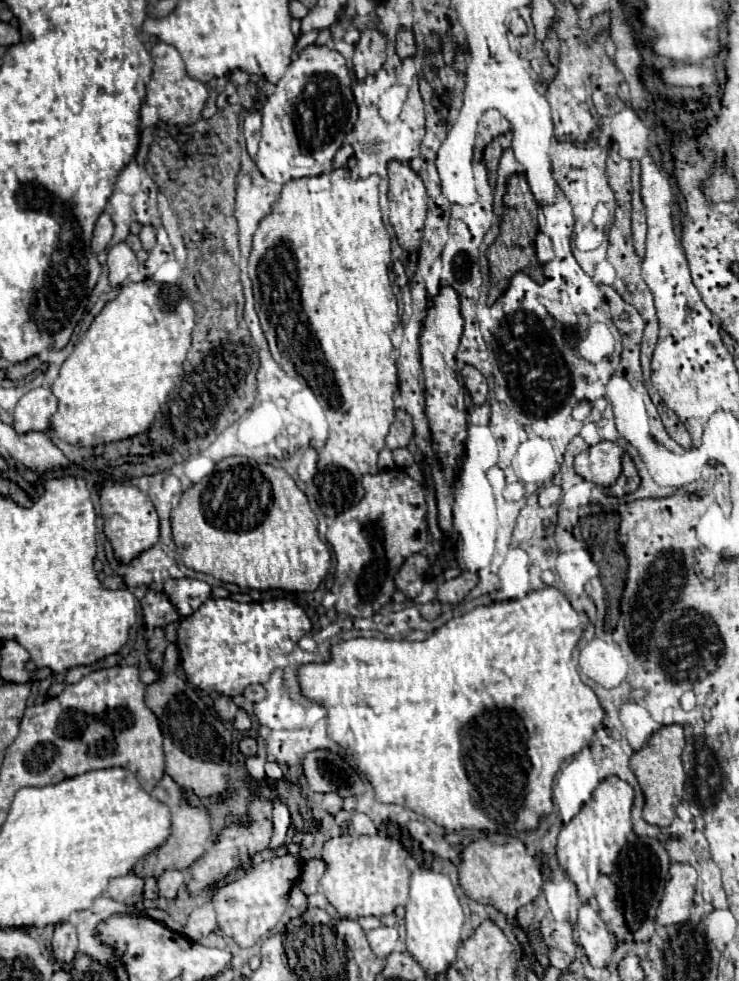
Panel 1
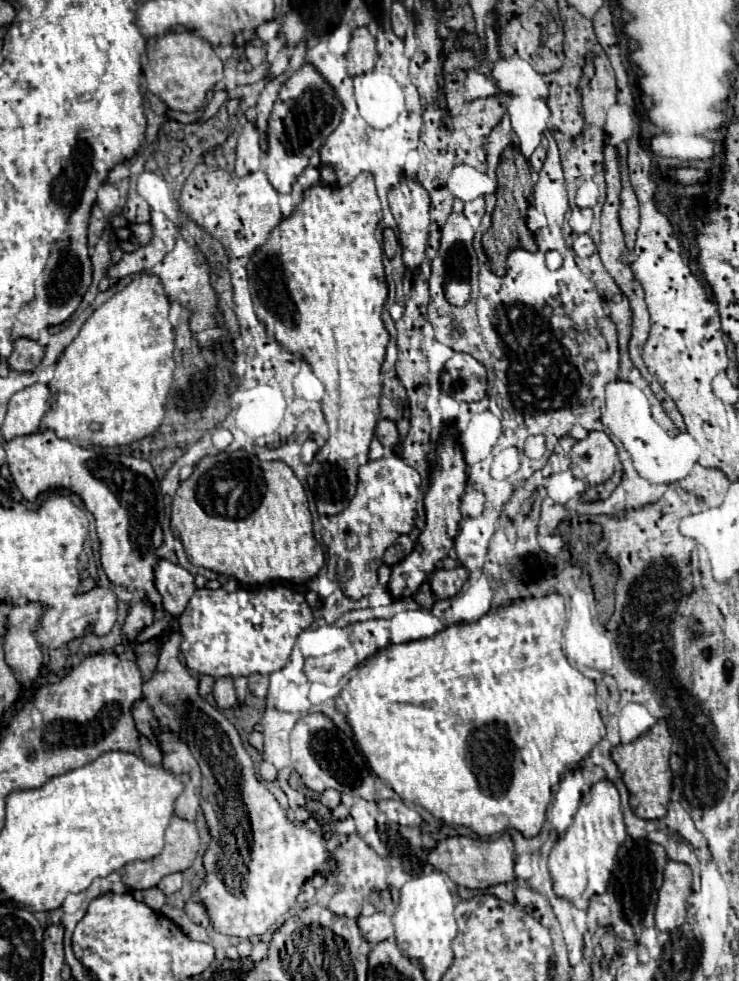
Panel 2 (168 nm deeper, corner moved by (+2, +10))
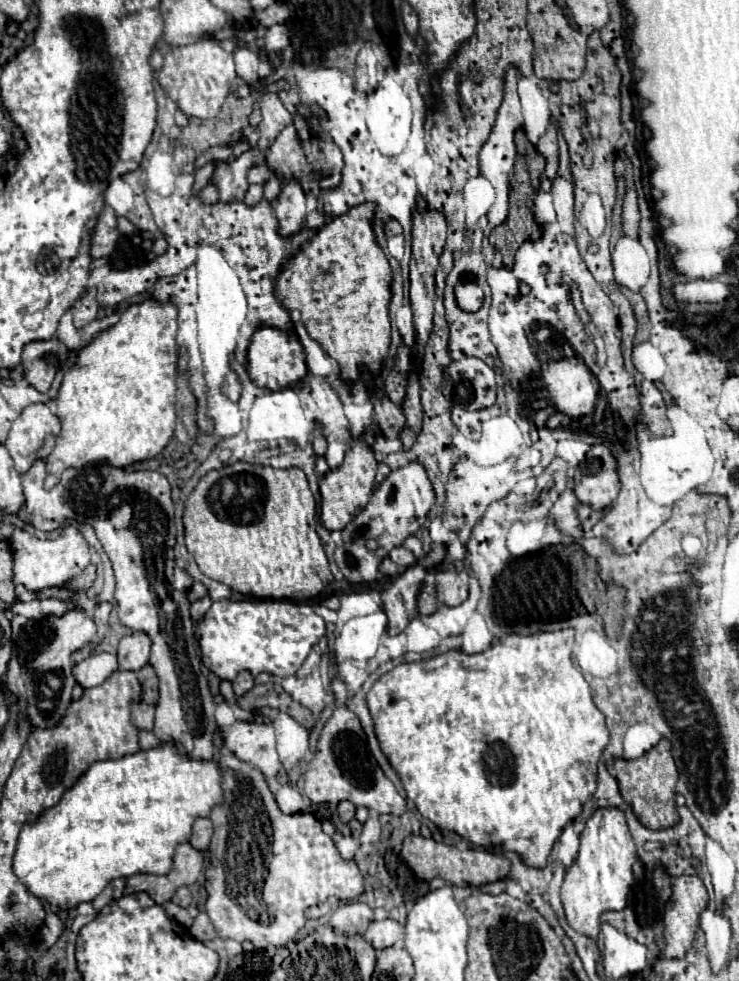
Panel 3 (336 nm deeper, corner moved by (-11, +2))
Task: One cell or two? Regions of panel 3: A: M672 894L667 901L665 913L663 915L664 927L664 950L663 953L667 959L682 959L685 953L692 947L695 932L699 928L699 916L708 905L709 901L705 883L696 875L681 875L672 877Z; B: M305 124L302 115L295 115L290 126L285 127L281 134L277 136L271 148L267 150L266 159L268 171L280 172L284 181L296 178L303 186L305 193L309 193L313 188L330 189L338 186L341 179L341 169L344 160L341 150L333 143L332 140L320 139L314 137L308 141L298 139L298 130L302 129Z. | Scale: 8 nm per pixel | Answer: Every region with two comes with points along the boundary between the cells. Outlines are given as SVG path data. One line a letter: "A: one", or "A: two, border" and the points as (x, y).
A: one
B: one

